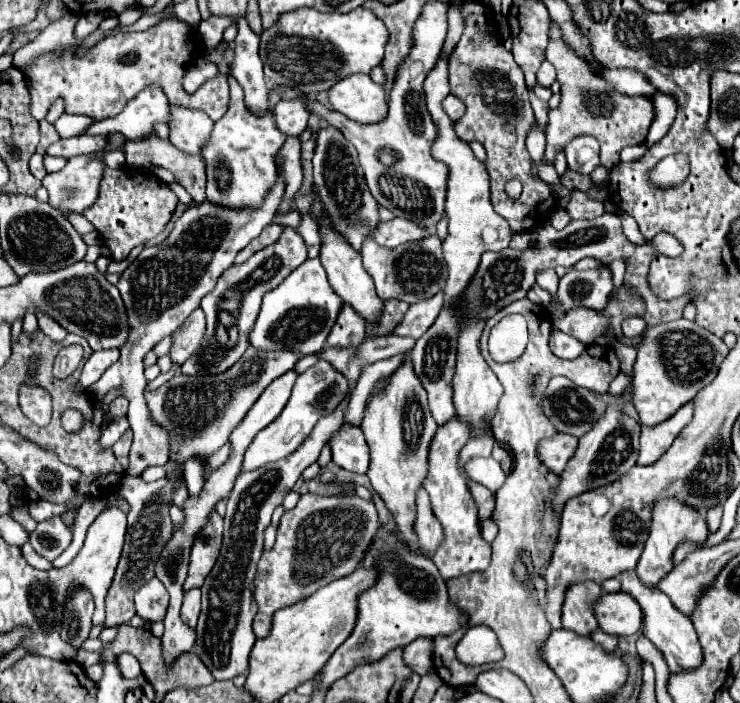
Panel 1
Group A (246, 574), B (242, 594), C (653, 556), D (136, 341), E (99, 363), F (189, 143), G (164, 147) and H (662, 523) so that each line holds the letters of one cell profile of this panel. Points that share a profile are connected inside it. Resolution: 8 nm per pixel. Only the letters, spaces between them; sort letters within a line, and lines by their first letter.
A B
C H
D
E
F
G

